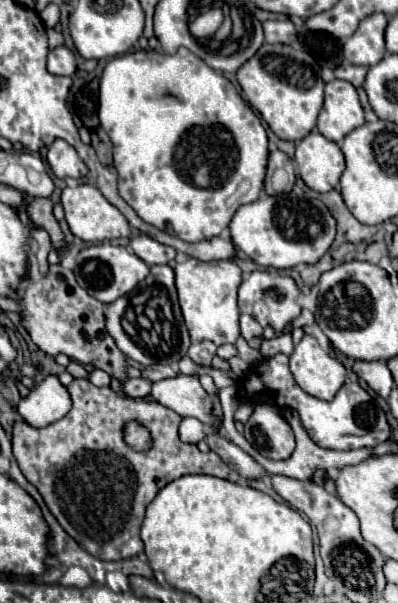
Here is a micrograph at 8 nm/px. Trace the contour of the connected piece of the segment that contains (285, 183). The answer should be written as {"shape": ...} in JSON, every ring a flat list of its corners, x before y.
{"shape":[[275,149,269,153,269,165,267,165,267,179,265,179,265,193,267,195,279,195,285,191,291,191,295,183,295,171,291,159]]}

